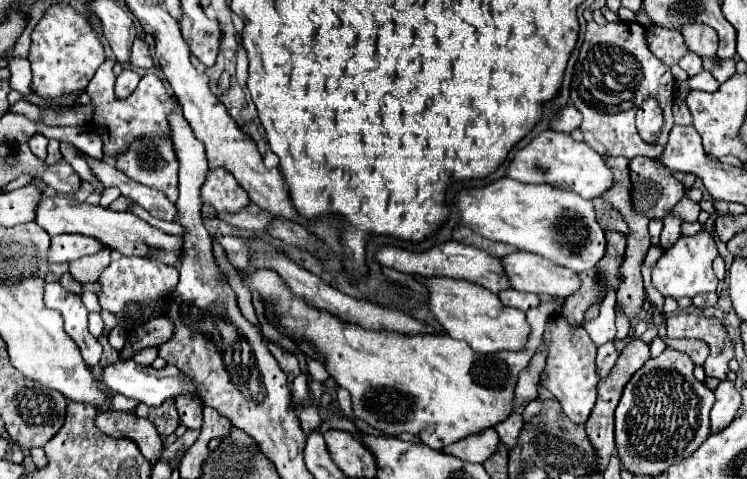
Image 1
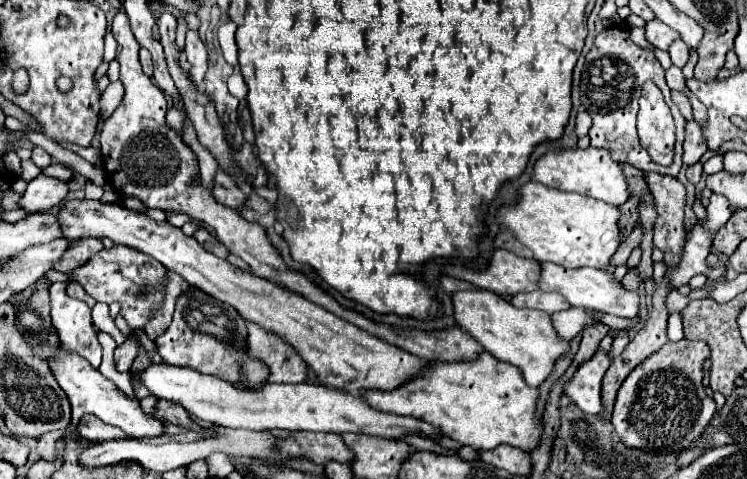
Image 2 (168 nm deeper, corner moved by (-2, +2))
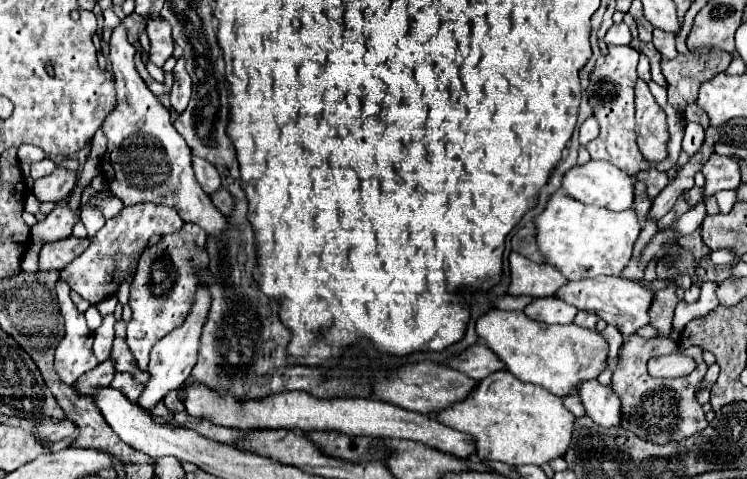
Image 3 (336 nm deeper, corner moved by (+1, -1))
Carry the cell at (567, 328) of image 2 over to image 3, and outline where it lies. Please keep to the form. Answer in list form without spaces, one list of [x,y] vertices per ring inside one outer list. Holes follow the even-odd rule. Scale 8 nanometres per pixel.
[[[578,311],[576,319],[574,319],[576,325],[586,327],[586,329],[594,329],[594,327],[596,327],[596,321],[598,321],[596,315],[592,315],[592,313],[584,313],[584,311]]]

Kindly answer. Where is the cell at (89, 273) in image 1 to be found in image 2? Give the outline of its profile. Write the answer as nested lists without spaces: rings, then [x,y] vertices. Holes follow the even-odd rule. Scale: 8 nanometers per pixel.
[[[99,238],[77,240],[71,244],[71,248],[65,252],[65,256],[53,268],[69,274],[69,272],[73,272],[73,268],[85,264],[85,260],[91,260],[91,256],[95,256],[101,250],[103,250],[103,242]]]

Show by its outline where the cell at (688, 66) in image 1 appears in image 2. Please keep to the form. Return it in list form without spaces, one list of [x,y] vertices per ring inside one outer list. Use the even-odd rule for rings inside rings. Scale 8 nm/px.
[[[675,40],[669,48],[669,54],[671,54],[671,60],[677,68],[683,68],[689,60],[689,46],[683,42],[683,40]]]

